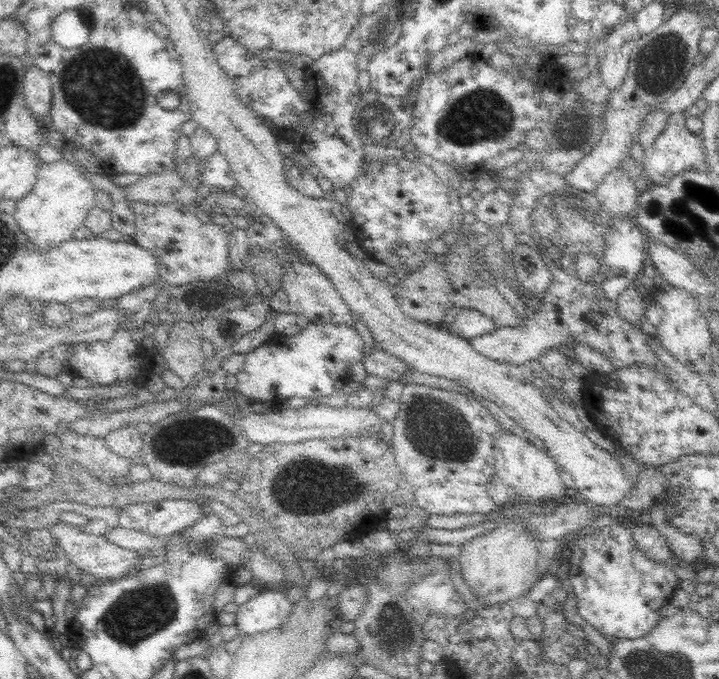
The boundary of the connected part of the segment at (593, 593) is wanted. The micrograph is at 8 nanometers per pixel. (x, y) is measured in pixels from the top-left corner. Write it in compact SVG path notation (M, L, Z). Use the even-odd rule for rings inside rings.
M610 526L600 532L584 531L571 548L569 575L579 614L588 621L596 638L642 638L660 620L660 608L670 602L678 587L678 575L682 572L676 564L658 563L646 557L638 548L632 530L628 526Z

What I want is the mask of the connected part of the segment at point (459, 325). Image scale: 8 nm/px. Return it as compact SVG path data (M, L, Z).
M460 309L452 314L454 319L449 326L452 328L452 334L463 338L471 339L488 332L496 332L497 326L490 317L485 316L473 309Z

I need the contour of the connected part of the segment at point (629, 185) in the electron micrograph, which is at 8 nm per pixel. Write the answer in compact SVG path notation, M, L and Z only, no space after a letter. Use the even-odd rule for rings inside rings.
M618 166L604 176L594 193L609 216L626 218L636 210L638 192L633 180Z

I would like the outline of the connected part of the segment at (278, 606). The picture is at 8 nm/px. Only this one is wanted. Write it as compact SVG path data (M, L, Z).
M281 588L261 591L244 604L234 614L239 635L253 635L257 632L278 628L292 612L292 602L281 593Z

